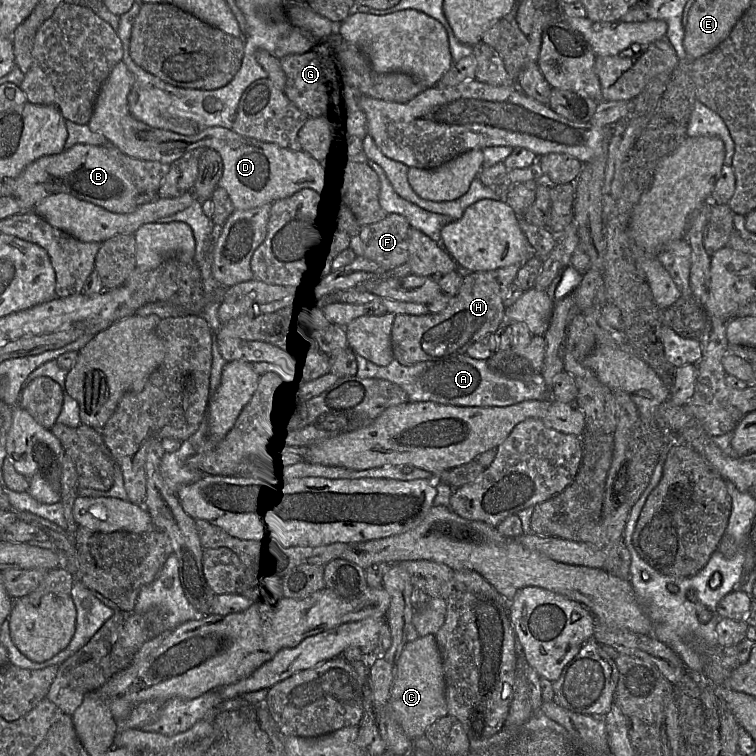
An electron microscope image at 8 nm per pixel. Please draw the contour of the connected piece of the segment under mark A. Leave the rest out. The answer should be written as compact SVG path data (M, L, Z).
M356 354L360 378L388 380L401 387L410 402L431 401L454 406L506 407L525 400L543 400L549 397L549 389L541 373L522 379L511 379L493 372L486 360L473 359L465 354L434 361L418 362L404 366L393 359L387 366L378 366Z

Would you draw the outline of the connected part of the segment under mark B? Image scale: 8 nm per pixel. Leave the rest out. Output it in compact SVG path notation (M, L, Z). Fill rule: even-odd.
M76 144L61 153L45 155L29 164L16 178L3 182L9 196L14 197L25 210L34 209L48 196L65 193L100 206L113 213L127 214L135 211L138 192L129 172L105 146Z

